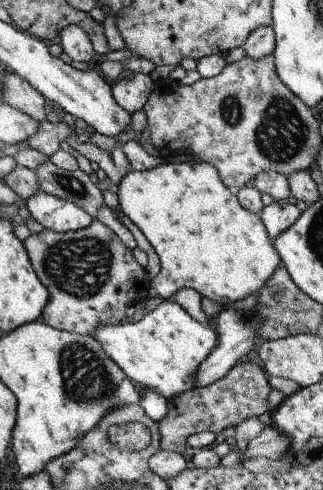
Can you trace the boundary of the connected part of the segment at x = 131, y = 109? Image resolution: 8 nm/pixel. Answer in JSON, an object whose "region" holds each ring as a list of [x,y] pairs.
{"region":[[[135,73],[134,76],[126,76],[112,85],[114,102],[124,108],[128,114],[140,111],[150,92],[153,90],[156,77],[154,75]]]}

